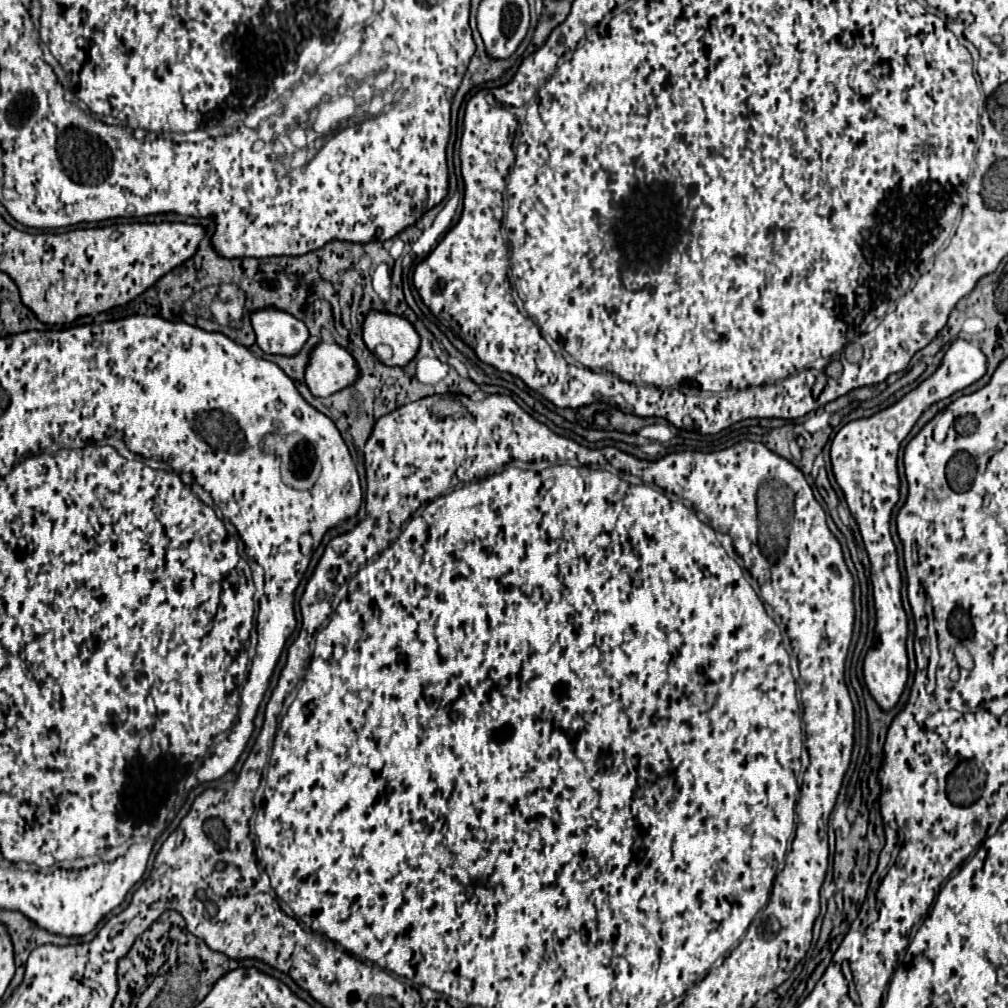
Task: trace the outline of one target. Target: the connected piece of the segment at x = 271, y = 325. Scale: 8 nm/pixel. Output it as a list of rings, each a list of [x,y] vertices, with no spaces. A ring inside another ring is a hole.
[[[276,307],[252,311],[250,321],[256,333],[256,341],[264,353],[294,355],[308,339],[304,321]]]

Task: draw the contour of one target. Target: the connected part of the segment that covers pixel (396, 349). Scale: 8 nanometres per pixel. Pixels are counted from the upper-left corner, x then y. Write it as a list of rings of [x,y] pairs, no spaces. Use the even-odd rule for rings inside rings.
[[[372,309],[362,325],[362,339],[366,347],[374,353],[376,345],[384,343],[392,347],[392,357],[386,359],[386,365],[404,367],[418,351],[420,337],[412,323],[408,323],[400,315],[392,315],[386,311]]]

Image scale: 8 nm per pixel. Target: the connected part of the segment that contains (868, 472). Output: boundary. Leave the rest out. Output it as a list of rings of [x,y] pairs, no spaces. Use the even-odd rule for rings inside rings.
[[[954,339],[938,365],[938,369],[924,379],[916,389],[906,393],[894,405],[878,411],[868,419],[854,419],[846,423],[832,439],[830,459],[832,459],[832,473],[836,483],[840,485],[846,503],[850,507],[852,517],[860,527],[860,535],[864,541],[864,549],[870,557],[870,571],[872,571],[872,585],[874,585],[874,609],[876,609],[876,633],[878,645],[866,653],[864,659],[864,681],[872,697],[878,705],[888,711],[900,699],[906,679],[908,679],[908,656],[906,639],[908,636],[908,621],[906,611],[900,599],[900,571],[898,571],[898,557],[896,547],[890,537],[890,513],[898,501],[898,447],[902,439],[910,433],[918,417],[922,415],[924,407],[950,397],[952,393],[972,385],[986,373],[986,357],[980,347],[972,341]]]

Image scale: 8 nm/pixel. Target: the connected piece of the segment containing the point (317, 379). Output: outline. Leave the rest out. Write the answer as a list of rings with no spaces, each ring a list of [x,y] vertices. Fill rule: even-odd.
[[[320,341],[312,351],[306,365],[306,385],[314,397],[328,397],[356,381],[358,367],[352,355],[336,345]]]

